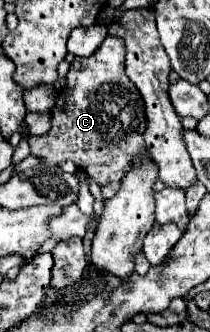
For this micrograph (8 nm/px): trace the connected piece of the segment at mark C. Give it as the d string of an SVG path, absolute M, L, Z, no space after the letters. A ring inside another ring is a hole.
M106 35L102 45L90 57L76 57L68 71L66 85L58 91L56 105L50 111L52 131L38 137L38 143L30 139L32 149L46 147L50 151L50 163L70 159L98 185L120 181L132 165L132 157L146 155L146 145L142 141L146 127L144 105L136 85L126 75L124 55L124 41Z

